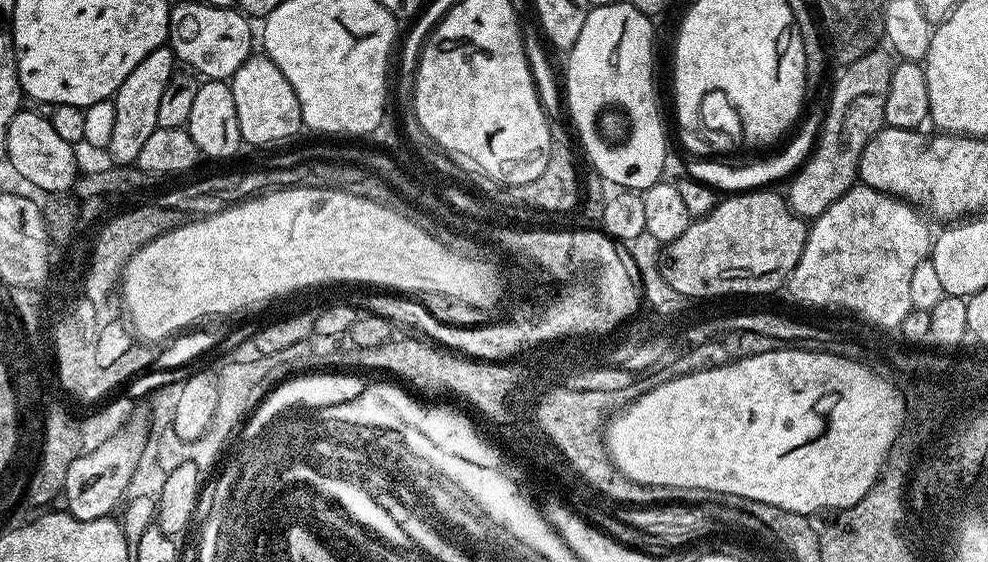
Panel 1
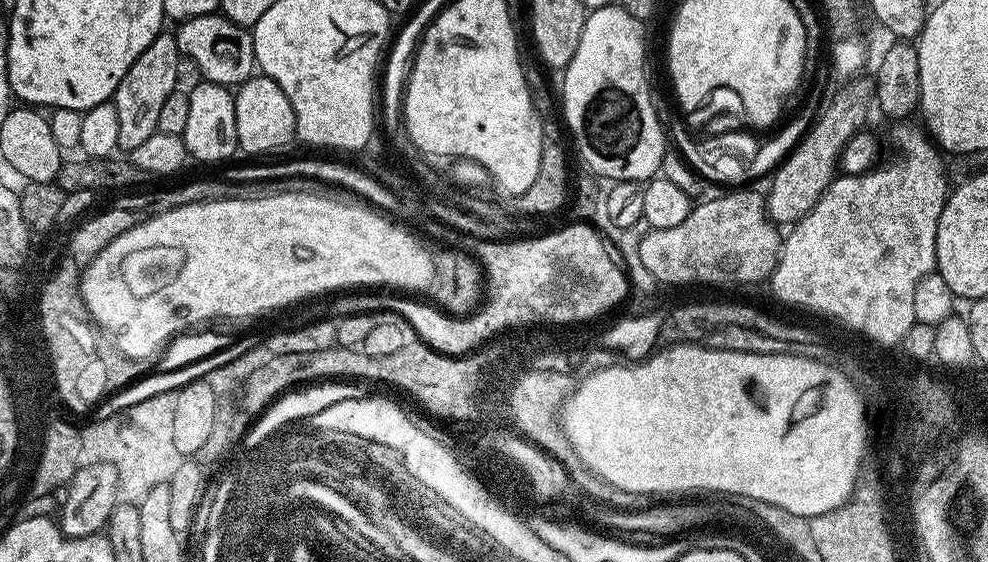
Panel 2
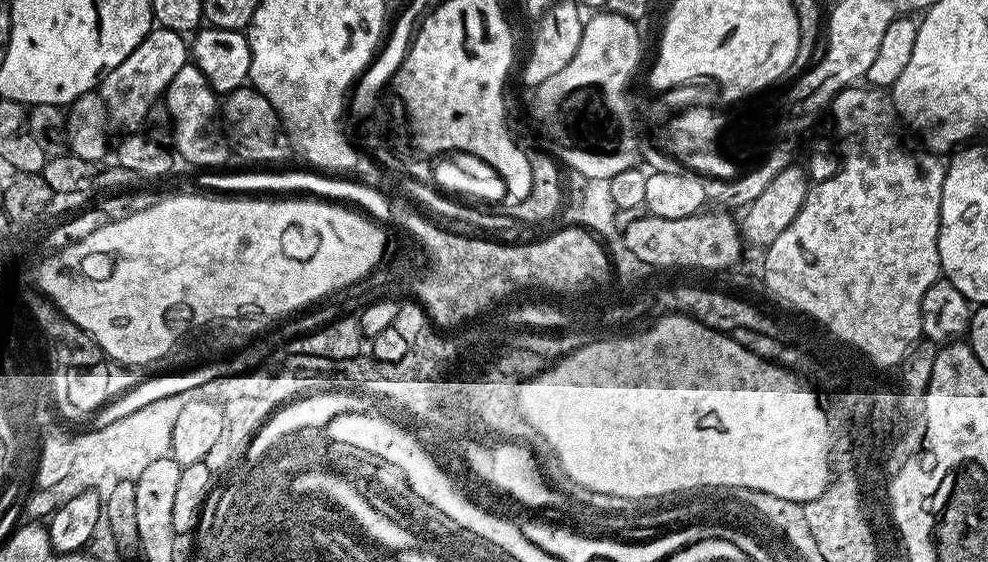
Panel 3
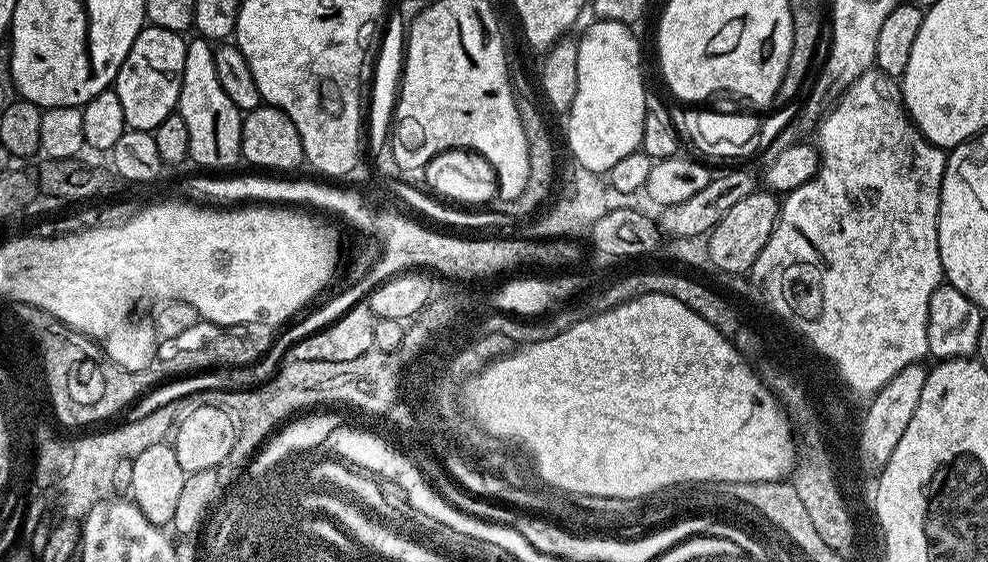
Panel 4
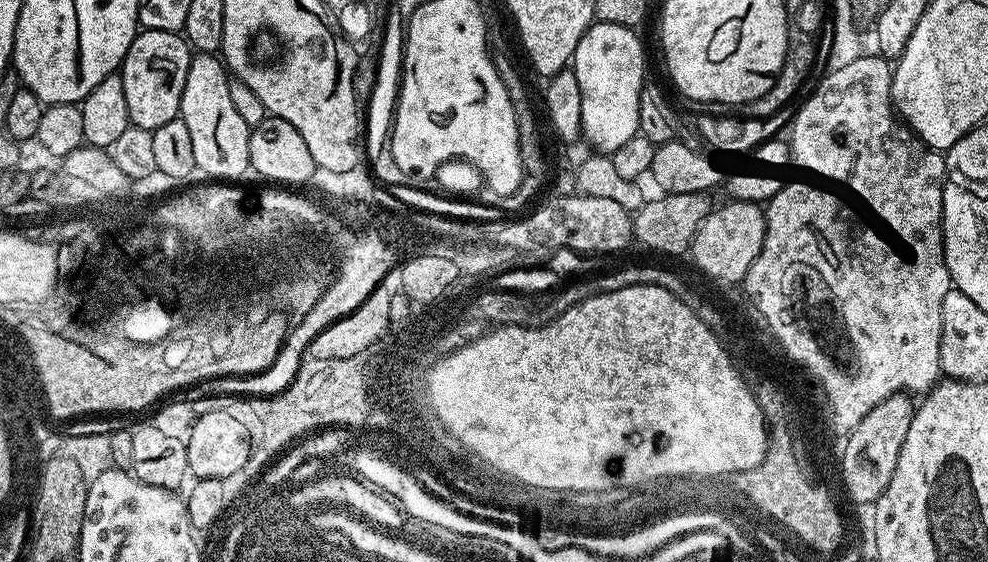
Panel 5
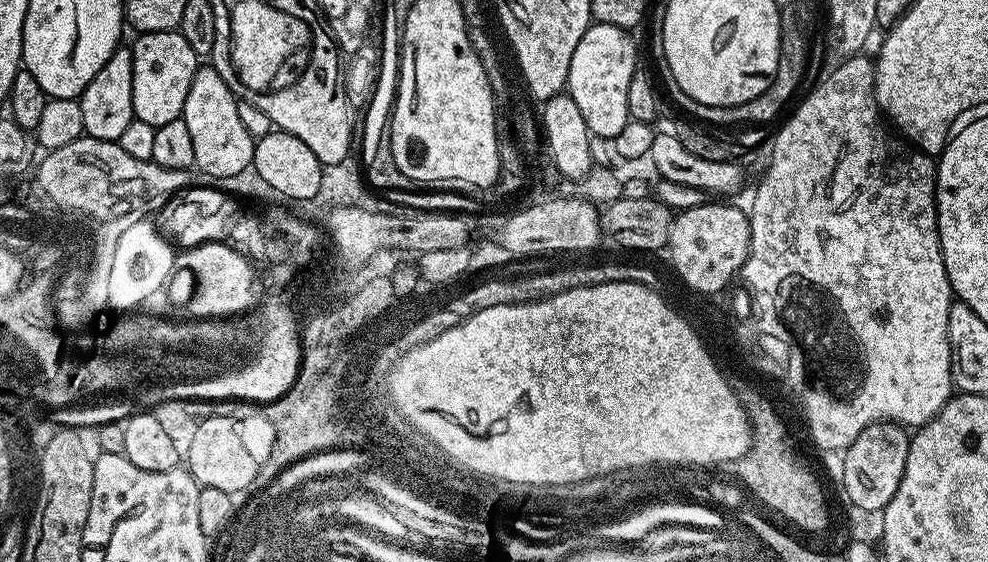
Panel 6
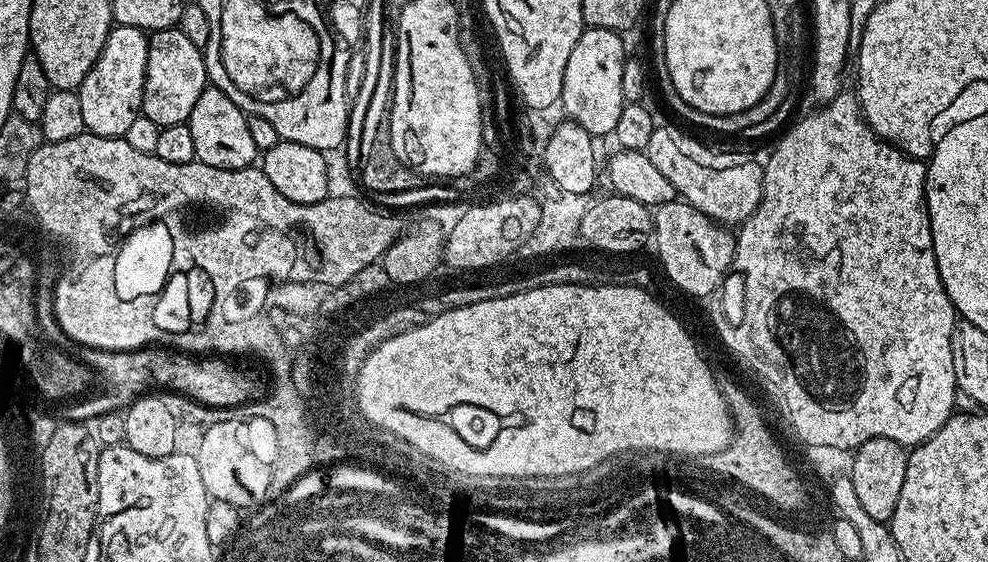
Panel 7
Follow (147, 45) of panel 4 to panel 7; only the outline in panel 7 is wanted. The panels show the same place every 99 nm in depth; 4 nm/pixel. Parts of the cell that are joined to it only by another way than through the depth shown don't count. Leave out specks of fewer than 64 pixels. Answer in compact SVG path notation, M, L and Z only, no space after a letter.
M179 27L158 30L149 35L148 53L146 54L146 82L140 111L146 118L150 118L150 122L154 122L161 129L166 126L188 123L190 114L194 110L194 102L198 102L202 90L209 87L209 84L202 49L194 46L194 42L190 42L190 38L186 38L186 34L182 34Z

